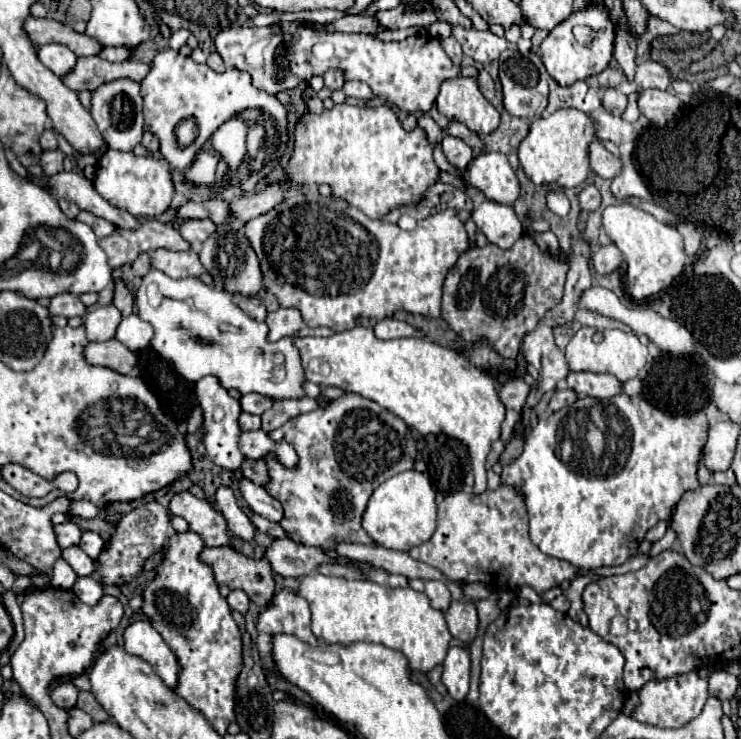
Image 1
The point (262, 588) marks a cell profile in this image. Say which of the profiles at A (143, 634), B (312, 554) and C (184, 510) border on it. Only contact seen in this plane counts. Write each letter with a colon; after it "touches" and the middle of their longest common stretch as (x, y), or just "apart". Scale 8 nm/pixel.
A: apart
B: touches (269, 564)
C: touches (217, 545)

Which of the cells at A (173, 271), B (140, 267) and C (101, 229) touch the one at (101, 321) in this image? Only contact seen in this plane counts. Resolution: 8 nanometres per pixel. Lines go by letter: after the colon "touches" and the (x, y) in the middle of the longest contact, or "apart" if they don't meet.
A: apart
B: apart
C: apart

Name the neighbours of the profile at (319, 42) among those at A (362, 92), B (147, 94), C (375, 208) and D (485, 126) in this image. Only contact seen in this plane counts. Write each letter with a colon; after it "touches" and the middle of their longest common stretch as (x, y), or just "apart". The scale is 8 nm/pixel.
A: touches (365, 83)
B: touches (251, 80)
C: touches (387, 104)
D: touches (439, 87)

